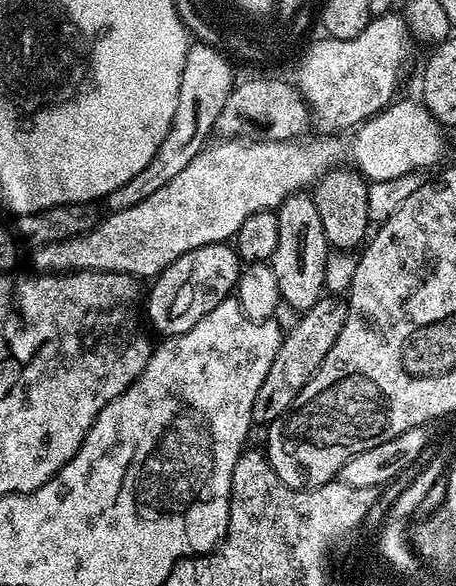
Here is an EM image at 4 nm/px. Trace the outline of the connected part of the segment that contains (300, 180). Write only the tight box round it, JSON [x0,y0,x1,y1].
[33,136,333,280]

